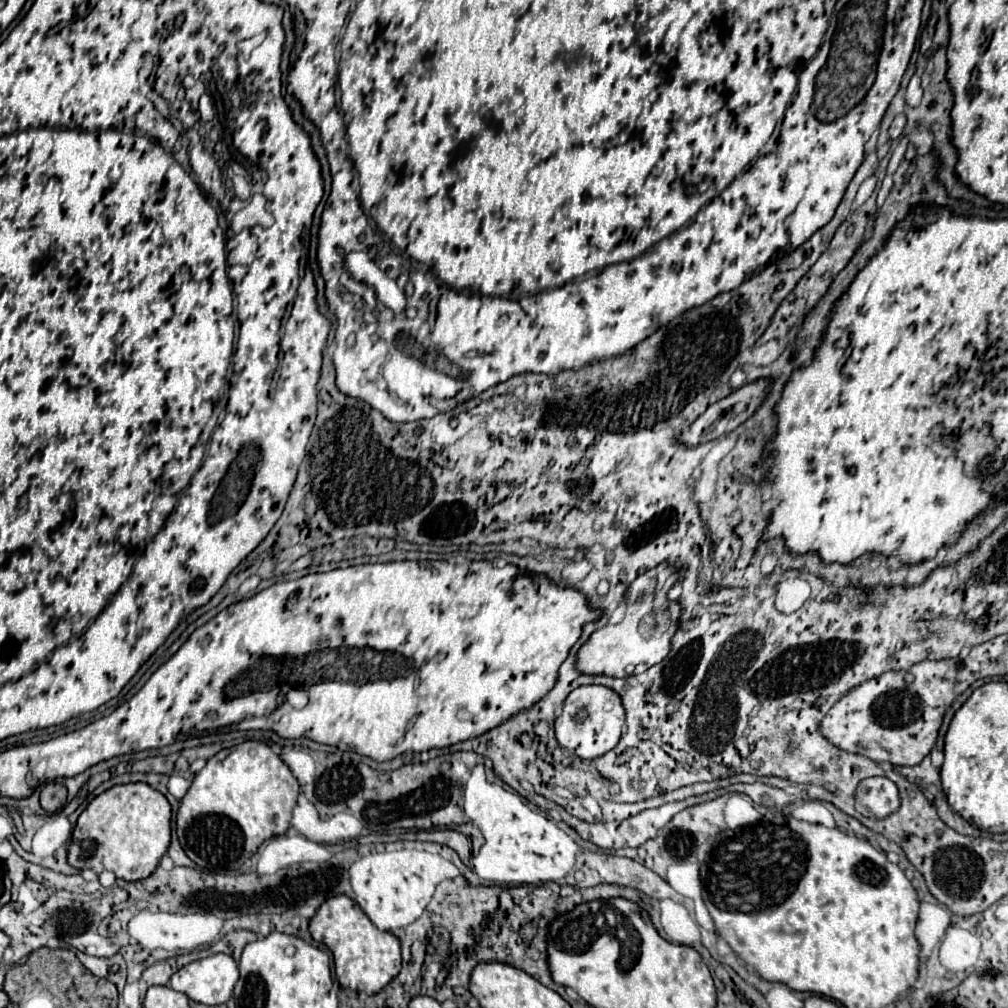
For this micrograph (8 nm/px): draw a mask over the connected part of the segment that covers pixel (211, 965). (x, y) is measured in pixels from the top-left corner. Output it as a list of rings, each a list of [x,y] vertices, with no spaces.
[[[213,954],[177,970],[171,978],[171,988],[195,1002],[217,1006],[231,998],[237,978],[237,962],[229,954]]]

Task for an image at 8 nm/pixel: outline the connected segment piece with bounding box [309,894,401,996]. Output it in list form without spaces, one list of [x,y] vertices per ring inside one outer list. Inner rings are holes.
[[[339,894],[335,898],[327,898],[327,902],[323,902],[311,918],[309,932],[315,942],[325,944],[333,952],[335,976],[341,988],[351,988],[371,996],[389,984],[401,970],[399,938],[383,934],[383,930],[375,930],[367,914],[363,914],[363,910],[349,896]]]

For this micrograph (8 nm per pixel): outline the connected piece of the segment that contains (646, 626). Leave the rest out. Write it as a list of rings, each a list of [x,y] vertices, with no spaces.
[[[667,562],[647,570],[641,574],[629,588],[627,594],[627,614],[615,626],[605,626],[589,638],[585,646],[581,646],[577,654],[577,670],[585,674],[607,674],[607,676],[633,676],[641,674],[653,664],[661,662],[671,650],[671,638],[675,630],[679,630],[679,618],[683,614],[683,606],[667,598],[667,590],[677,586],[685,576],[685,570],[667,570]]]

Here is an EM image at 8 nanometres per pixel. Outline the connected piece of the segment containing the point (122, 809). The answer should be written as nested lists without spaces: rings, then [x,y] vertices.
[[[137,782],[137,784],[121,784],[105,790],[103,794],[95,796],[89,806],[81,812],[77,818],[77,824],[73,828],[71,840],[67,844],[67,862],[77,868],[89,868],[95,874],[101,874],[103,870],[113,872],[117,878],[127,882],[137,882],[147,878],[159,864],[161,856],[167,852],[171,840],[171,806],[167,798],[151,788],[149,784]]]

